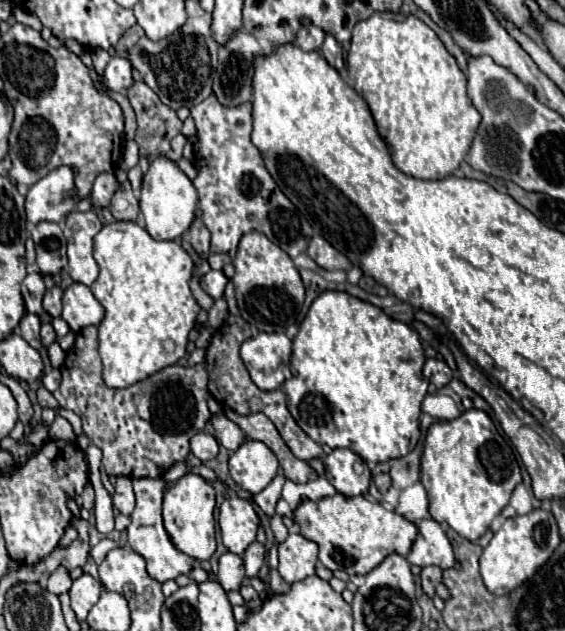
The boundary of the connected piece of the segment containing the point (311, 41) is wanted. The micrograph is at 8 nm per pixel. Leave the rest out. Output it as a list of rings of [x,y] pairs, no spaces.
[[[305,24],[305,26],[299,30],[295,44],[297,44],[301,50],[305,50],[305,52],[311,52],[311,50],[317,50],[317,52],[319,52],[323,40],[325,40],[325,32],[323,32],[321,28],[317,28],[317,26],[313,26],[313,24]]]

